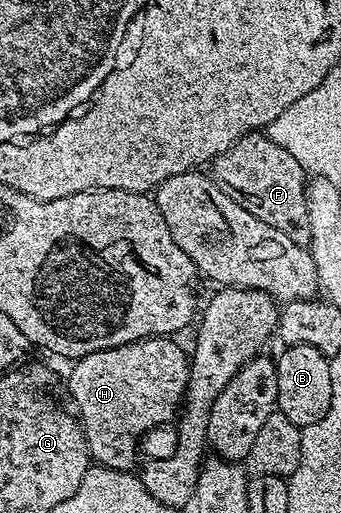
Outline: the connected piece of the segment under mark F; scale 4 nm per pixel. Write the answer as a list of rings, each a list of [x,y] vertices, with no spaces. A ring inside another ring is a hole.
[[[264,132],[244,134],[226,153],[220,155],[211,163],[211,176],[217,182],[217,186],[225,192],[239,207],[251,211],[255,219],[263,219],[271,227],[283,231],[293,241],[304,242],[309,235],[309,212],[307,211],[307,170],[304,165],[294,159],[283,147],[279,147]]]

